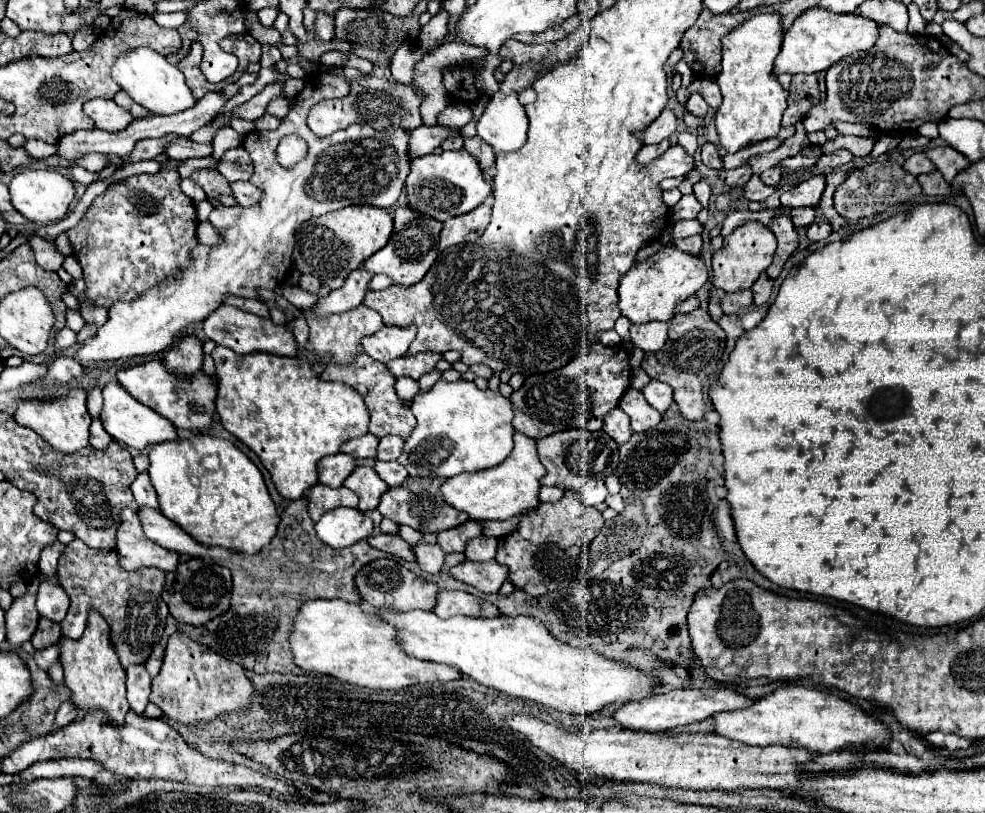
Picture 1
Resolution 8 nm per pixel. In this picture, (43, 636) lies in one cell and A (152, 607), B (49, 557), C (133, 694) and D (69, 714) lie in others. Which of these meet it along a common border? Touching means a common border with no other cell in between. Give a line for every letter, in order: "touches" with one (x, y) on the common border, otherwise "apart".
A: touches (60, 629)
B: apart
C: apart
D: apart

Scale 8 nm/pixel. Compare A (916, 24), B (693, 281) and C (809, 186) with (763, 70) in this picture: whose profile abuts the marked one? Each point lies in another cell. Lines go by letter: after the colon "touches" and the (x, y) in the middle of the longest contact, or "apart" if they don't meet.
A: apart
B: apart
C: apart

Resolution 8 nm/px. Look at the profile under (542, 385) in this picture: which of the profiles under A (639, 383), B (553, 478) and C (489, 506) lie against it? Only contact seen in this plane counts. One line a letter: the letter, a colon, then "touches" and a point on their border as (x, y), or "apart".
A: touches (630, 377)
B: touches (569, 429)
C: touches (525, 435)

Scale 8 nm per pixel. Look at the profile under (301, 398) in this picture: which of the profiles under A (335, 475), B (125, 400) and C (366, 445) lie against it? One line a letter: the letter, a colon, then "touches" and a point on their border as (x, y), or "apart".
A: touches (320, 460)
B: apart
C: touches (351, 439)

